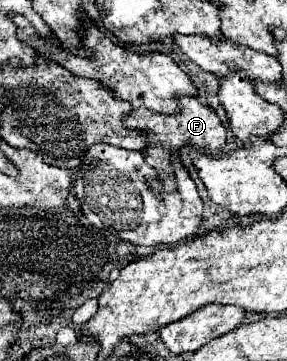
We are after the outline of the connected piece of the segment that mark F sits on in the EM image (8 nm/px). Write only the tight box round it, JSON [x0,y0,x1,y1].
[124,97,226,191]

